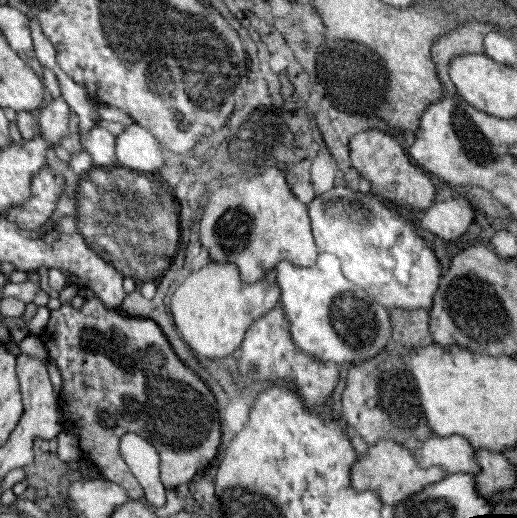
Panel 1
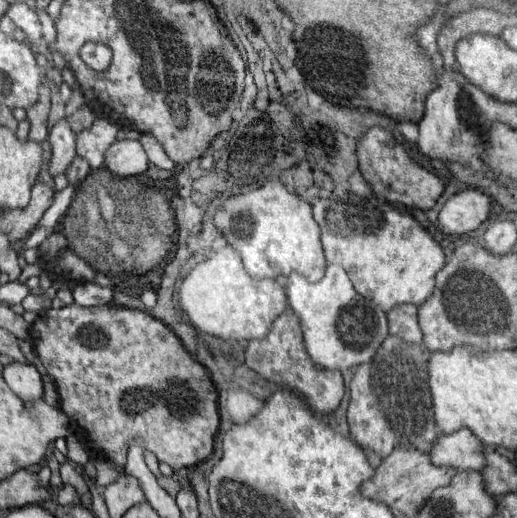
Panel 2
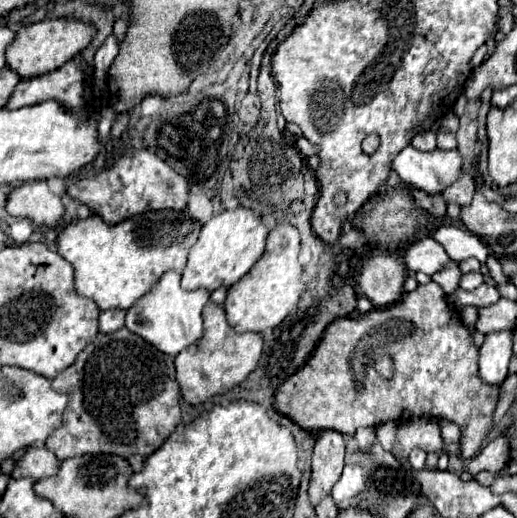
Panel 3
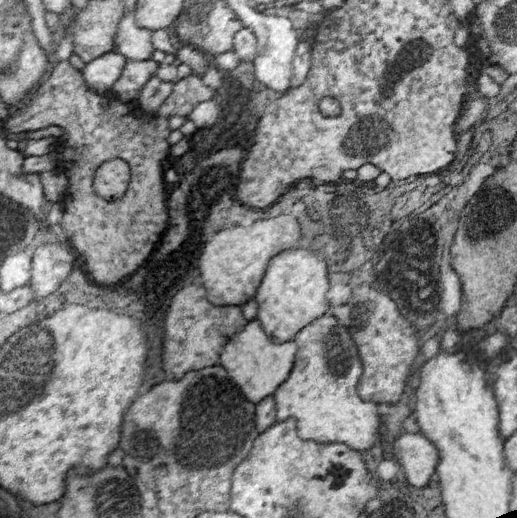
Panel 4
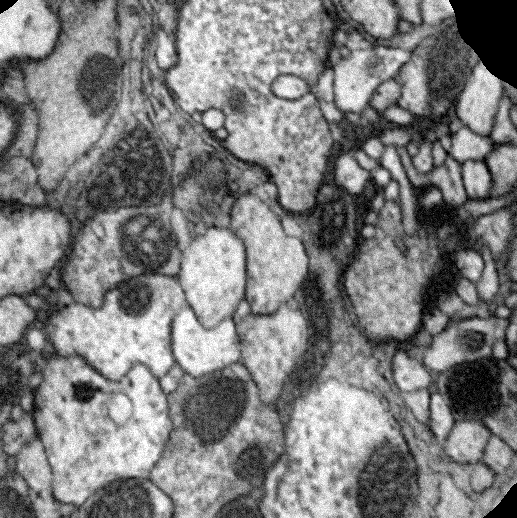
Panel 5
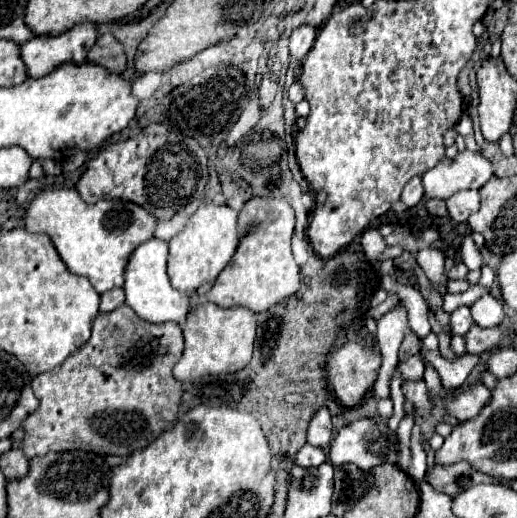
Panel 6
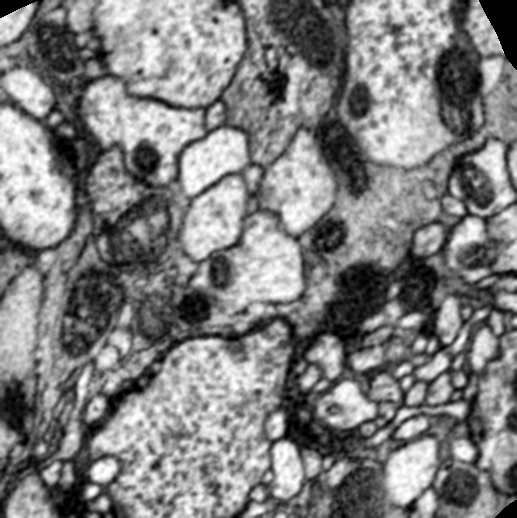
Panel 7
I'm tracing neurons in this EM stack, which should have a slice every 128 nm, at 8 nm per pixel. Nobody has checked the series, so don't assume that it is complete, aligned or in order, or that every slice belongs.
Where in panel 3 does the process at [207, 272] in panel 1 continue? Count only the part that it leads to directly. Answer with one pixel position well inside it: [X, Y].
[270, 291]

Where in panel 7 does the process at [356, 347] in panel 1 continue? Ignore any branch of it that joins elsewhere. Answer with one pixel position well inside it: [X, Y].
[201, 165]

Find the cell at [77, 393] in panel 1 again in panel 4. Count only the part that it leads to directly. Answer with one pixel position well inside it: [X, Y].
[109, 239]

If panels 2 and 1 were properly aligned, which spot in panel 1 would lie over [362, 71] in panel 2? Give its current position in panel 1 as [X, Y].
[372, 76]

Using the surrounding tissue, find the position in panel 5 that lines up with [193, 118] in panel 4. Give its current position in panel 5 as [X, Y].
[382, 171]

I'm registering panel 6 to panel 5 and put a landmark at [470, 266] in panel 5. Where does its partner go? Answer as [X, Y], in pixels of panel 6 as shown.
[438, 388]

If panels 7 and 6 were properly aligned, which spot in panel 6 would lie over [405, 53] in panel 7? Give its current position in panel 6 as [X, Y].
[170, 504]

